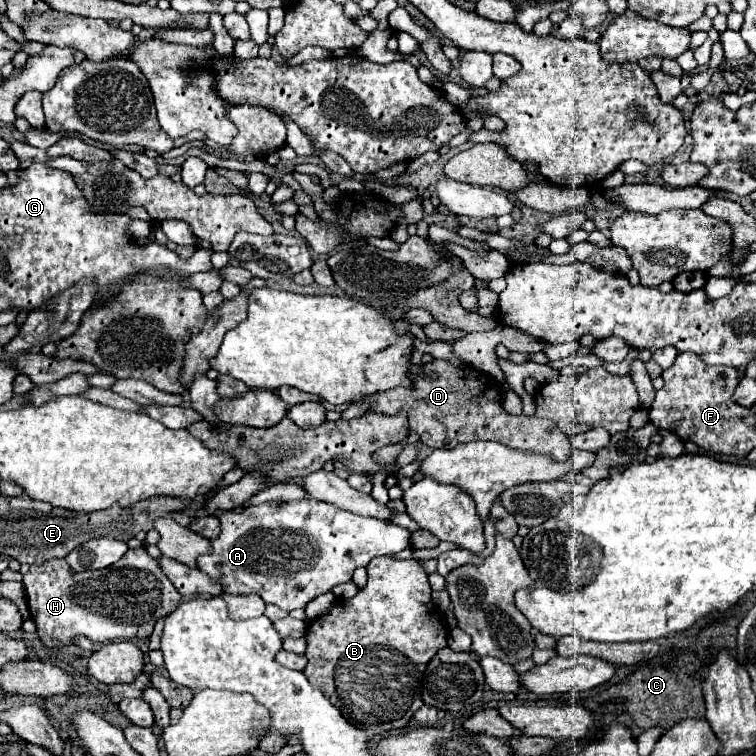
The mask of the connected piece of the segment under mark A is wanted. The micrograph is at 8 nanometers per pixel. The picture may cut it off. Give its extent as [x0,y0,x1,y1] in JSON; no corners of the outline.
[197,497,411,611]

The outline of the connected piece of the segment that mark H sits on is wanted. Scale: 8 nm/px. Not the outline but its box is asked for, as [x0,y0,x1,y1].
[23,549,181,649]

